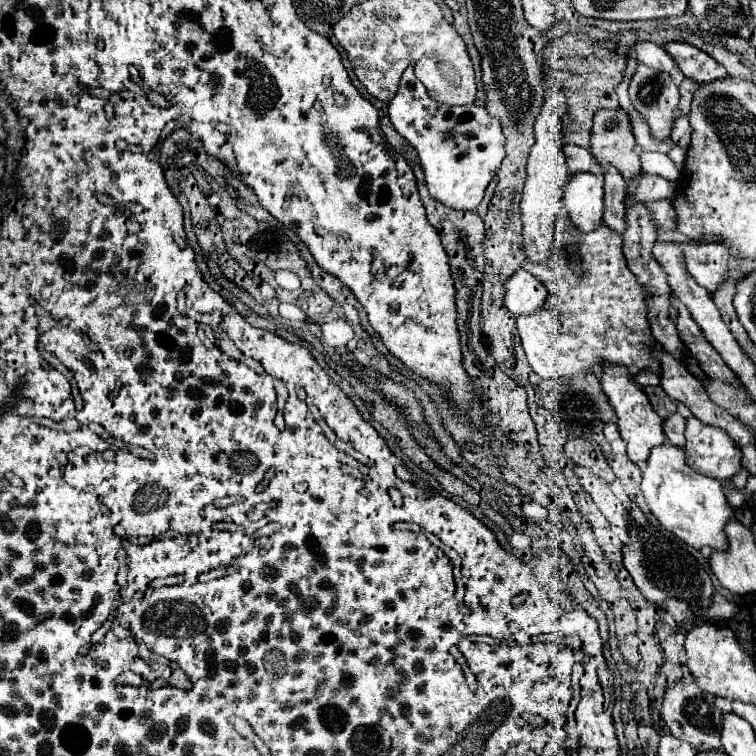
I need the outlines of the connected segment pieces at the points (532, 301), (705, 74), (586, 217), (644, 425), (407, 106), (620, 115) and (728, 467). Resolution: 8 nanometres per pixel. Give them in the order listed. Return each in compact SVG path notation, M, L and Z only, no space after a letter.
M517 269L507 281L505 281L505 307L517 315L517 313L535 313L545 305L547 291L531 273L525 269Z
M669 41L665 43L665 51L673 57L673 61L679 65L683 75L695 83L707 83L707 81L721 79L727 75L721 63L717 63L711 55L707 55L705 51L689 43Z
M581 171L573 173L563 187L565 209L573 225L581 233L589 233L601 225L603 213L603 177L601 173Z
M605 369L605 373L601 373L601 385L605 395L611 401L611 407L615 409L617 417L619 417L619 431L621 437L627 443L627 455L633 463L637 463L639 467L643 467L647 463L647 457L651 453L653 447L663 445L667 441L665 433L663 433L663 421L661 417L657 417L657 413L653 413L653 407L647 399L647 395L643 393L641 387L637 387L637 383L629 377L629 373L625 373L625 369Z
M411 65L399 81L399 89L389 101L387 113L397 133L415 147L425 171L429 193L451 209L475 211L483 199L485 187L505 157L505 135L501 133L501 123L491 117L485 107L475 103L449 107L433 101L427 95L425 85L415 77Z
M599 109L593 115L591 155L601 165L613 165L629 183L641 173L641 161L635 153L635 137L625 109Z
M695 417L687 419L685 429L687 463L701 475L727 481L741 469L741 451L723 429L705 425Z

